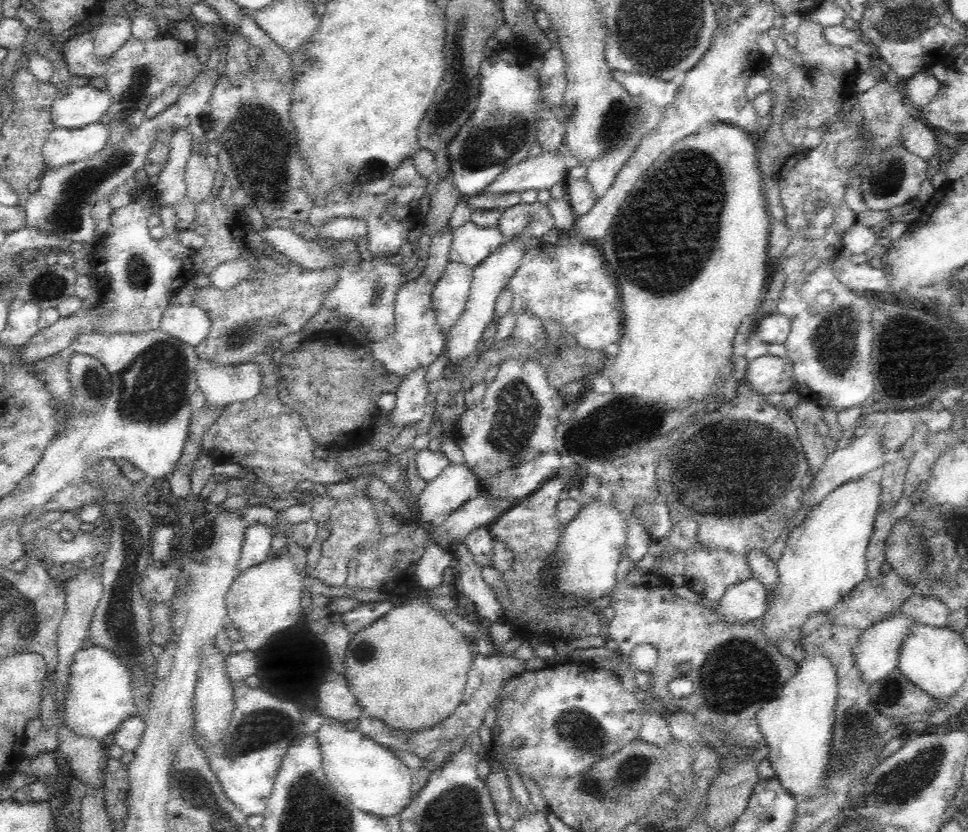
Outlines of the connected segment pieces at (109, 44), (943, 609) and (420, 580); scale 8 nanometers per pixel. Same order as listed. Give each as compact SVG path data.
M124 13L104 17L103 23L91 30L94 39L92 53L100 59L108 60L130 38L131 20L130 15Z
M913 593L901 611L914 622L948 627L948 607L936 597Z
M430 545L420 557L415 570L415 580L426 593L440 586L442 574L448 566L454 566L454 558L447 548Z

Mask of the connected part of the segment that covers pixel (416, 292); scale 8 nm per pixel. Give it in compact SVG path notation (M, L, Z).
M446 227L430 236L429 257L427 258L421 276L405 282L397 292L393 312L393 317L395 318L394 332L384 338L384 340L370 341L367 346L372 351L373 356L386 367L386 372L396 374L397 377L408 376L408 373L418 371L420 368L426 370L439 356L443 355L443 351L445 350L446 336L445 332L442 332L442 329L436 323L436 311L432 308L431 294L436 286L437 280L443 275L445 268L451 261L449 259L449 252L453 238L452 234L452 229Z

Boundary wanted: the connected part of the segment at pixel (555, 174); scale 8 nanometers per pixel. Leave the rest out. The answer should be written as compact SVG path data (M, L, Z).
M544 150L536 156L524 158L504 170L487 190L490 192L524 192L524 190L551 190L557 182L567 178L562 152Z

